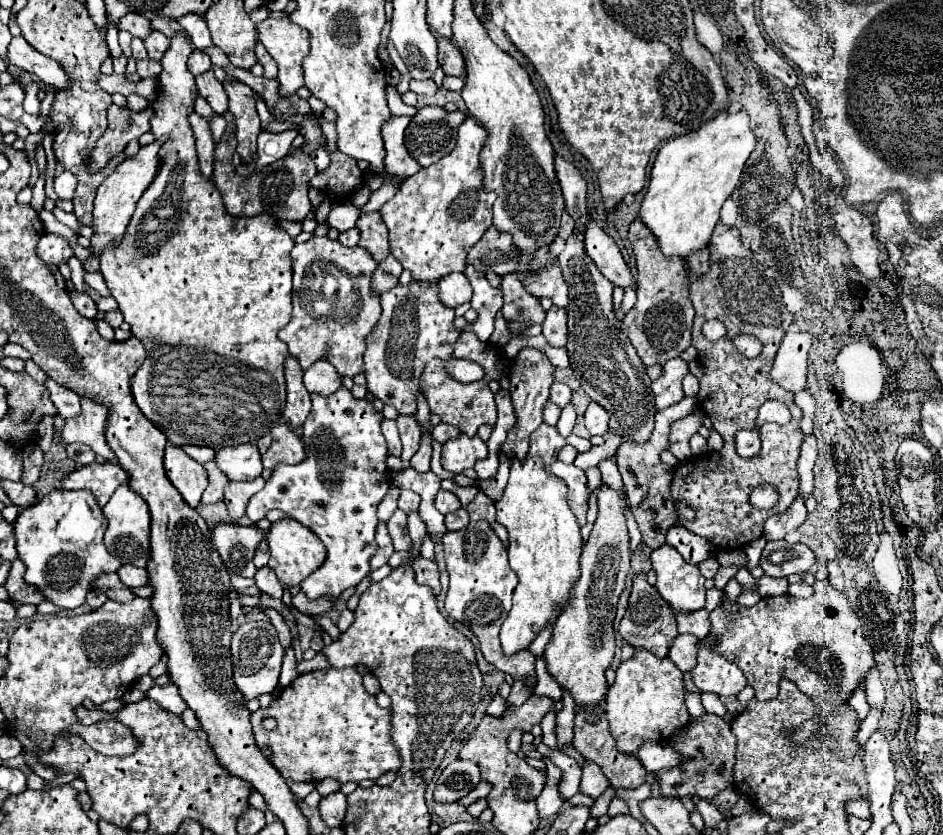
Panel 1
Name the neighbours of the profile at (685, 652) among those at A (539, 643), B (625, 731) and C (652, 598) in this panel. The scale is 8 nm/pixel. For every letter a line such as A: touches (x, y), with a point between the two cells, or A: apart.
A: apart
B: touches (674, 664)
C: touches (671, 643)

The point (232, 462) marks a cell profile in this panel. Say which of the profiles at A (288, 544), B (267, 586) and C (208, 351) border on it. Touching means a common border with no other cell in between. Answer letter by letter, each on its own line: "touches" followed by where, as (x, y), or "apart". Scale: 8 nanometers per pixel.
A: apart
B: apart
C: touches (237, 444)

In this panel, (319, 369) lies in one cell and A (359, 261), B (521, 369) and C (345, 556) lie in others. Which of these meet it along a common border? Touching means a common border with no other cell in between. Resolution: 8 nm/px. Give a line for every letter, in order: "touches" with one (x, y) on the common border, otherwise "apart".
A: touches (327, 361)
B: apart
C: touches (326, 395)

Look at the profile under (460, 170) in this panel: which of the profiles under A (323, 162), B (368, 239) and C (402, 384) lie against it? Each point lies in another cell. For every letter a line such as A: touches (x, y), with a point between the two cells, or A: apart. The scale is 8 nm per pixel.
A: apart
B: touches (387, 229)
C: touches (424, 282)

